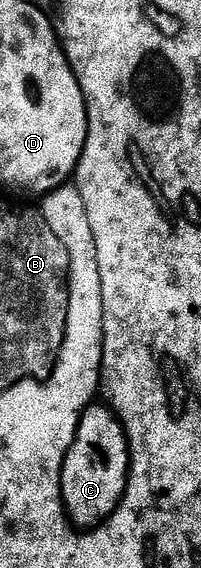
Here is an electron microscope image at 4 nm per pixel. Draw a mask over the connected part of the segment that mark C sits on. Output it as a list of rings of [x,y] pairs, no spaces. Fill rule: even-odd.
[[[95,405],[89,406],[88,412],[81,417],[70,441],[78,441],[78,438],[82,449],[86,451],[74,451],[74,445],[71,442],[67,444],[66,454],[72,463],[68,463],[68,467],[59,467],[58,470],[60,502],[73,524],[84,523],[87,519],[103,521],[115,511],[124,493],[128,474],[128,441],[120,431],[116,431],[116,423],[112,423],[112,418],[100,415]]]

